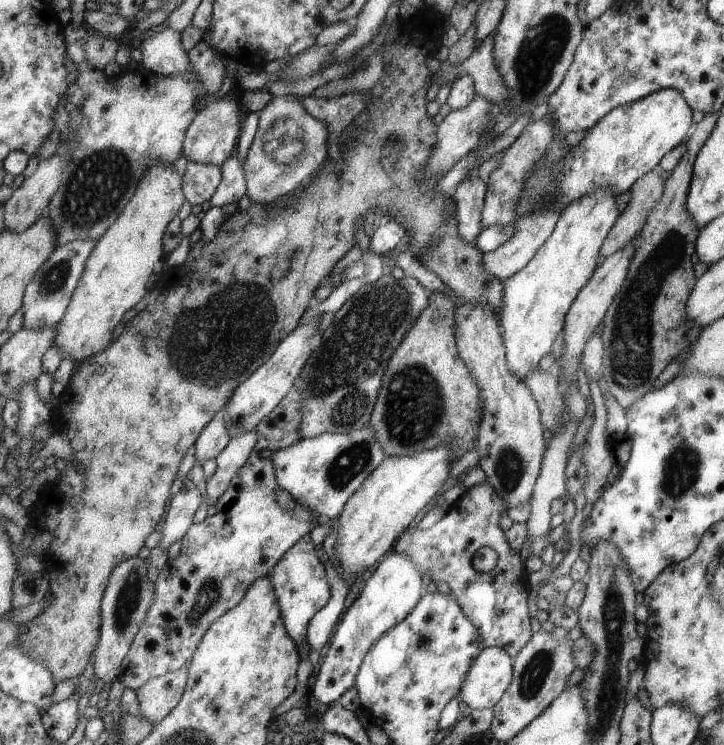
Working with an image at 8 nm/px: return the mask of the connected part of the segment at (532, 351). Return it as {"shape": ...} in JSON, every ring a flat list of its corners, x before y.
{"shape":[[598,186,592,194,586,194,578,200,574,200,572,204,561,210,557,226,545,244,537,250,533,260,518,274,504,280,504,300,499,322,501,330,504,332,505,356,508,359,510,371,518,380,524,381,526,376,539,366,540,359,551,352,558,334,564,329,566,314,572,308,578,293,585,288,592,280,593,274,597,272,601,246,621,216,616,199,616,194,610,188]]}

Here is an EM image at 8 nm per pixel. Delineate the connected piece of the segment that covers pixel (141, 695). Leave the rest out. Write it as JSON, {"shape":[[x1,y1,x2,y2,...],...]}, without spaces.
{"shape":[[188,667,151,678,135,690,140,717,150,724,162,722,180,702,188,680]]}

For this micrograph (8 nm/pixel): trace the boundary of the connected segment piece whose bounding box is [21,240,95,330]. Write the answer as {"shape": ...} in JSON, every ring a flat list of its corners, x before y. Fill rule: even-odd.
{"shape":[[74,240,66,246,57,246,53,254,50,254,45,264,41,266,33,281,26,285,24,301,22,302,22,314,24,321,22,328,28,330,40,330,46,326,56,326,70,302,70,298,78,287,82,278,86,261,92,252,94,242,86,240]]}

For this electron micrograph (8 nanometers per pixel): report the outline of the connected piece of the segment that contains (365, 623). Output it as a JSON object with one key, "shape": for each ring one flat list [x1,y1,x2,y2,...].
{"shape":[[392,552,386,556,386,560,379,562,378,568,368,578,358,598,342,613,340,624,336,624,332,642,316,674,316,682,309,696,321,702,320,704,329,705,338,701,342,694,356,685,357,674,364,664,366,654,383,634,400,624,413,612,421,600,422,584,424,584,423,574,410,558]]}

